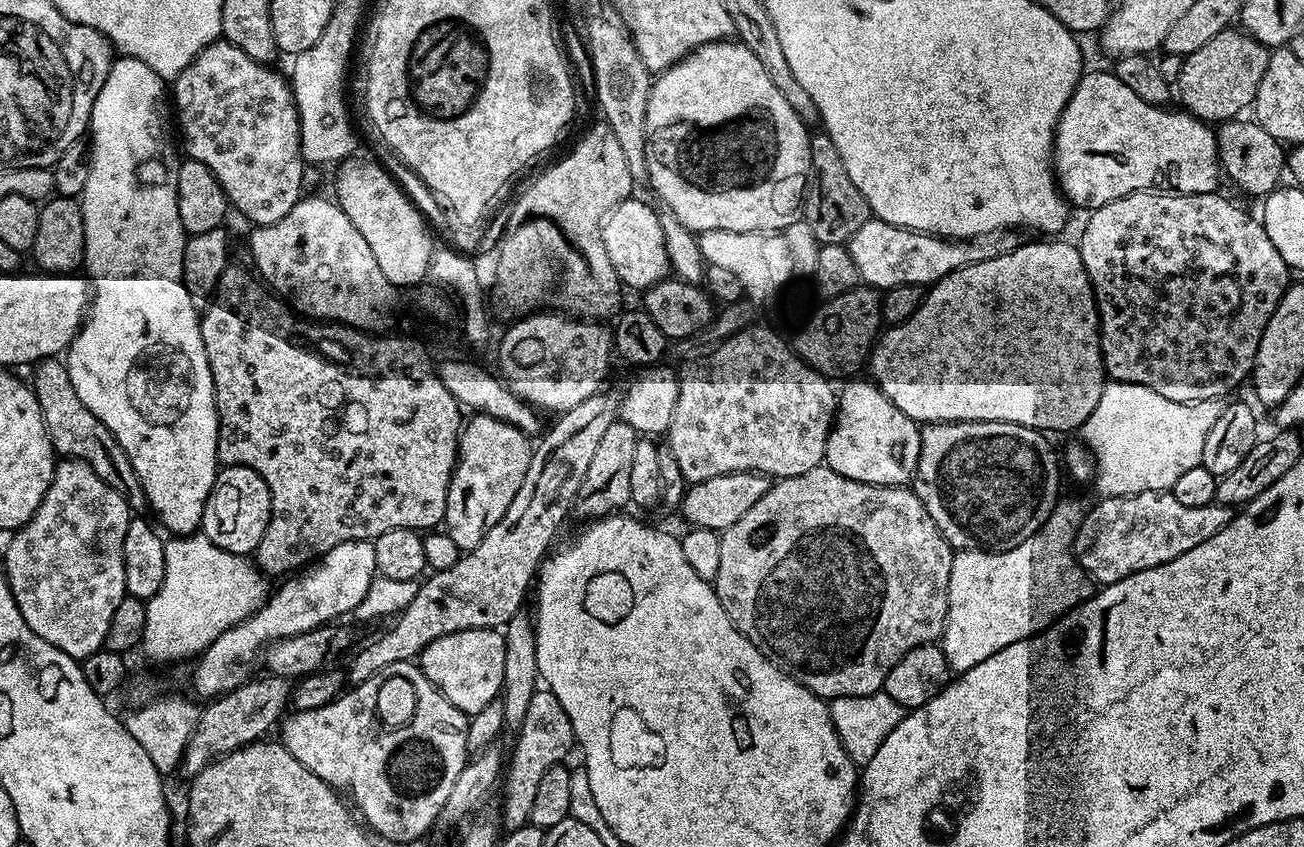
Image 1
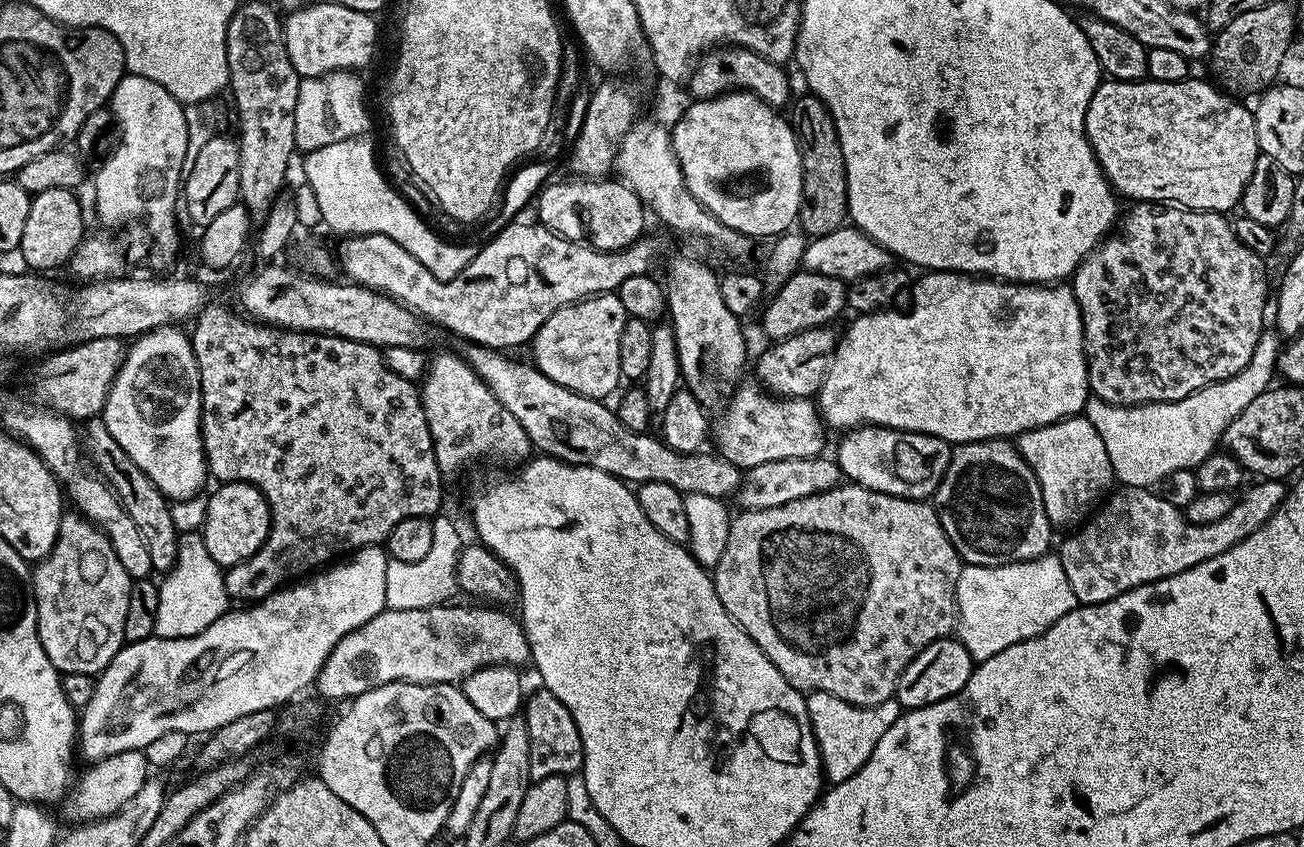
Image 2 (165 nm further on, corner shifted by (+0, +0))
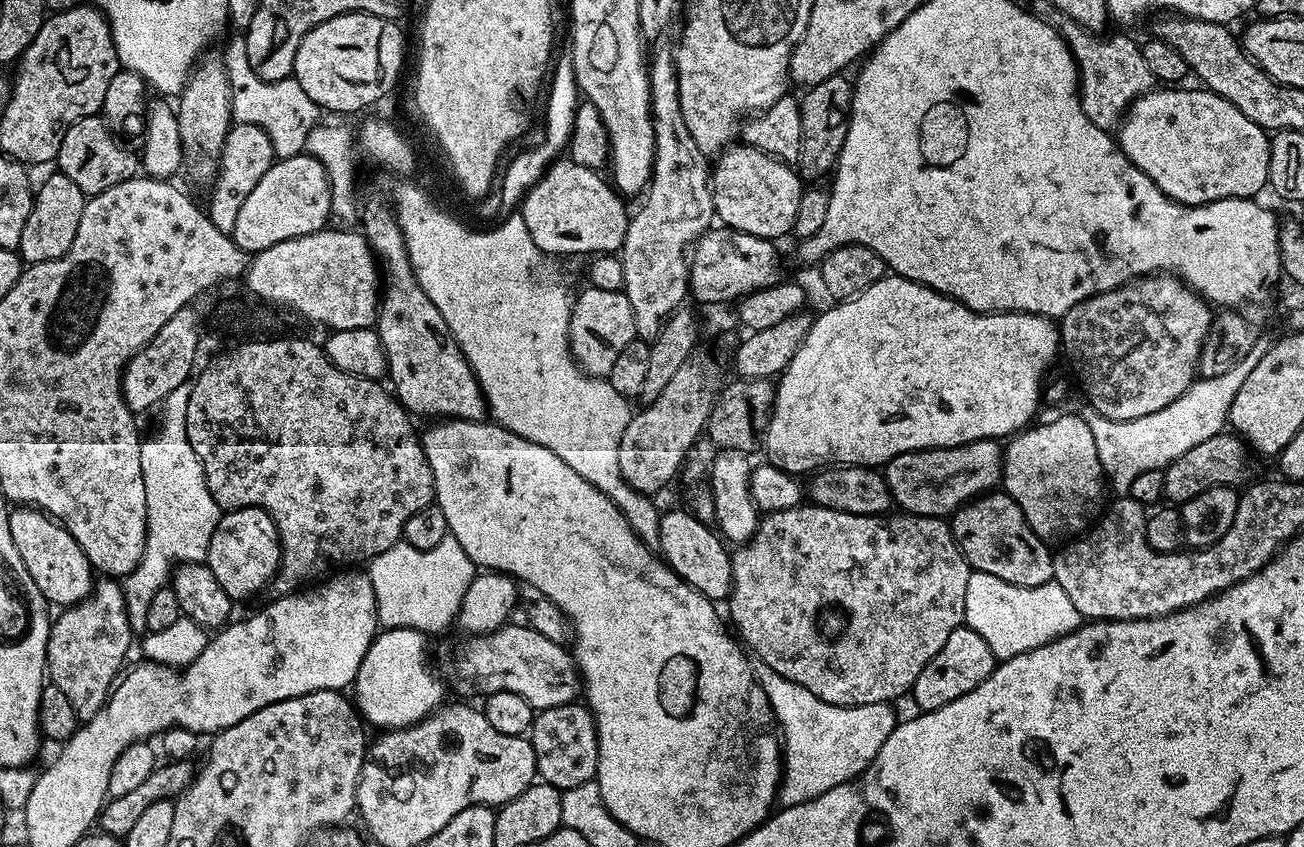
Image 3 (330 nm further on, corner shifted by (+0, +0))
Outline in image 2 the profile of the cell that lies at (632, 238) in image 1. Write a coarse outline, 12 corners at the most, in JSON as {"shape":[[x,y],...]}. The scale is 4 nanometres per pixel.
{"shape":[[616,178],[539,193],[539,223],[603,252],[641,239],[646,209]]}

